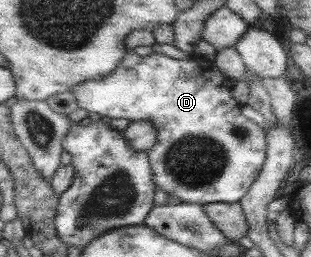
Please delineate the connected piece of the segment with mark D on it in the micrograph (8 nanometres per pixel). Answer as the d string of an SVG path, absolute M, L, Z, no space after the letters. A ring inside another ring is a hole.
M127 51L125 57L108 75L86 80L71 87L82 108L94 118L111 117L131 122L144 120L157 127L157 140L149 149L149 162L156 188L177 197L184 203L236 203L256 181L266 159L265 129L240 113L241 104L230 94L232 83L219 71L213 61L200 56L176 60L160 53L140 57Z

